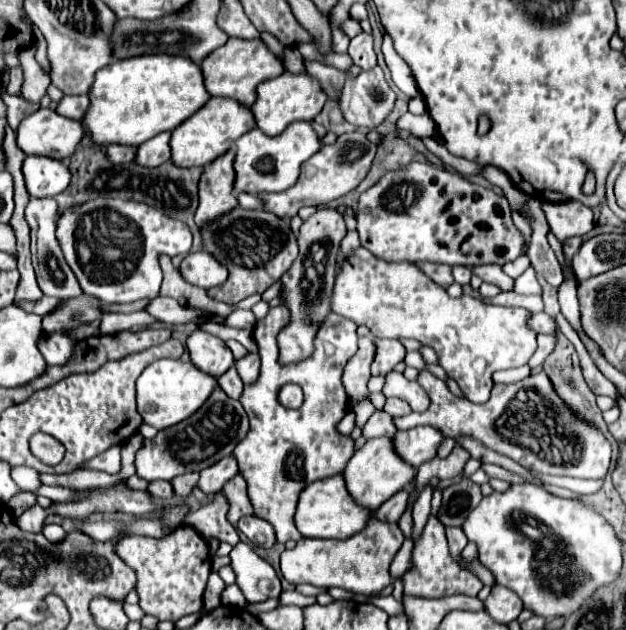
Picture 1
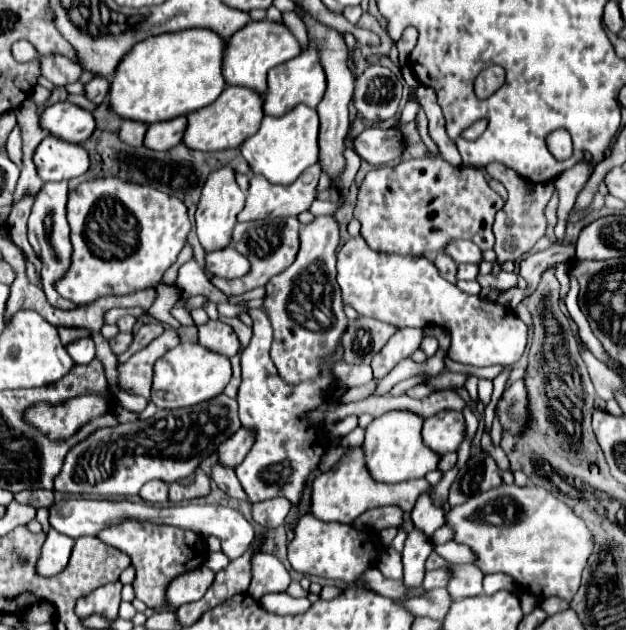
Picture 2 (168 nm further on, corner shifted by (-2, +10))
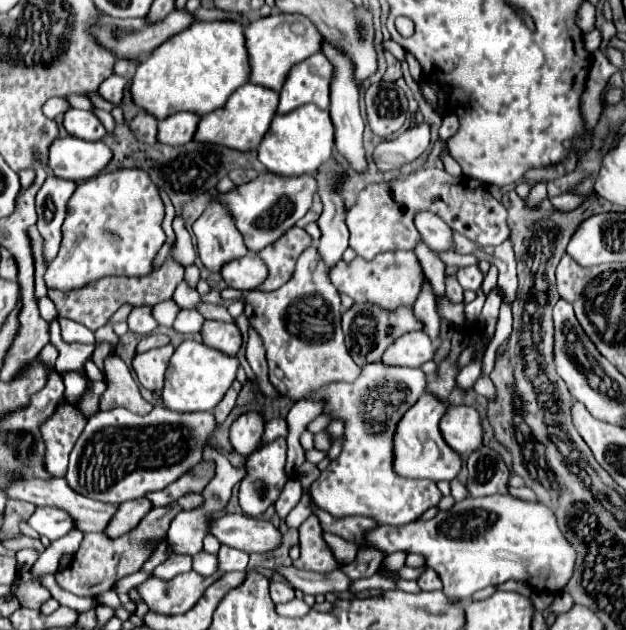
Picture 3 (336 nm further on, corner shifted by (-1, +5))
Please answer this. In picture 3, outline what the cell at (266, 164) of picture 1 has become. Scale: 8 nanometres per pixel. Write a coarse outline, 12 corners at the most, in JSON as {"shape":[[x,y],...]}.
{"shape":[[327,110],[275,116],[259,162],[277,176],[313,174],[333,154]]}

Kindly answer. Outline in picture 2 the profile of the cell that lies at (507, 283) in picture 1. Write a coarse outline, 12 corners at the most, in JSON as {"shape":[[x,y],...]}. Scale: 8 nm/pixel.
{"shape":[[450,241],[444,247],[456,263],[482,263],[472,241]]}

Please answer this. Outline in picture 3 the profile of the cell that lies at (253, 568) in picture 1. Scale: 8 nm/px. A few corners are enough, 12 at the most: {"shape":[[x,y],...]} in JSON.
{"shape":[[271,582],[275,604],[295,598],[295,590],[283,582]]}

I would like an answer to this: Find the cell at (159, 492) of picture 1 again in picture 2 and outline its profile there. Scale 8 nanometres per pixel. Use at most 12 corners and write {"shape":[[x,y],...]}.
{"shape":[[148,481],[138,495],[150,505],[168,501],[164,481]]}

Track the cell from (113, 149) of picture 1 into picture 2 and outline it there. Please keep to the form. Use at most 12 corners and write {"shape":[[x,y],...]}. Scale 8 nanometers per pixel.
{"shape":[[122,121],[118,133],[124,143],[140,147],[148,125]]}

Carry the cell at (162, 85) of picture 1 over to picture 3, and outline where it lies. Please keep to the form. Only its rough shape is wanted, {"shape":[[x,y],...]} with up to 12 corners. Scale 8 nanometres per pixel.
{"shape":[[193,22],[131,80],[165,120],[209,114],[247,82],[243,24]]}

